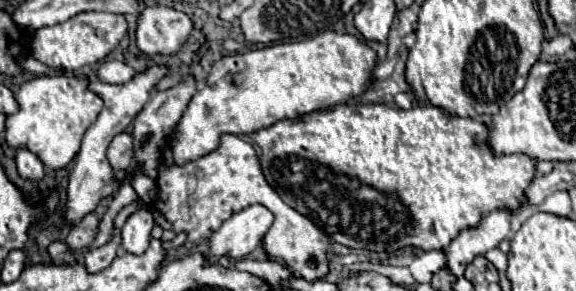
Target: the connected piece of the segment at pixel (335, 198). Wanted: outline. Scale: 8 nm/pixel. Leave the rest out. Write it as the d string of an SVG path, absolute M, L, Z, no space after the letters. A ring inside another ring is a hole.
M342 103L334 105L328 109L312 111L302 115L302 119L284 119L278 121L266 129L260 129L252 133L254 143L262 149L262 171L266 175L266 181L274 187L274 191L282 197L284 203L288 203L292 209L298 213L306 215L308 219L314 221L322 231L326 231L336 243L352 247L352 249L368 249L376 253L394 253L404 247L418 247L422 251L432 251L432 249L444 249L450 245L450 241L466 227L476 227L482 217L486 217L492 211L506 209L506 211L516 211L520 205L526 201L526 187L536 175L536 159L530 155L504 155L496 157L488 145L488 127L476 119L462 119L462 117L452 117L440 107L428 107L428 105L416 105L414 109L402 111L394 109L388 105L358 105L358 103Z

